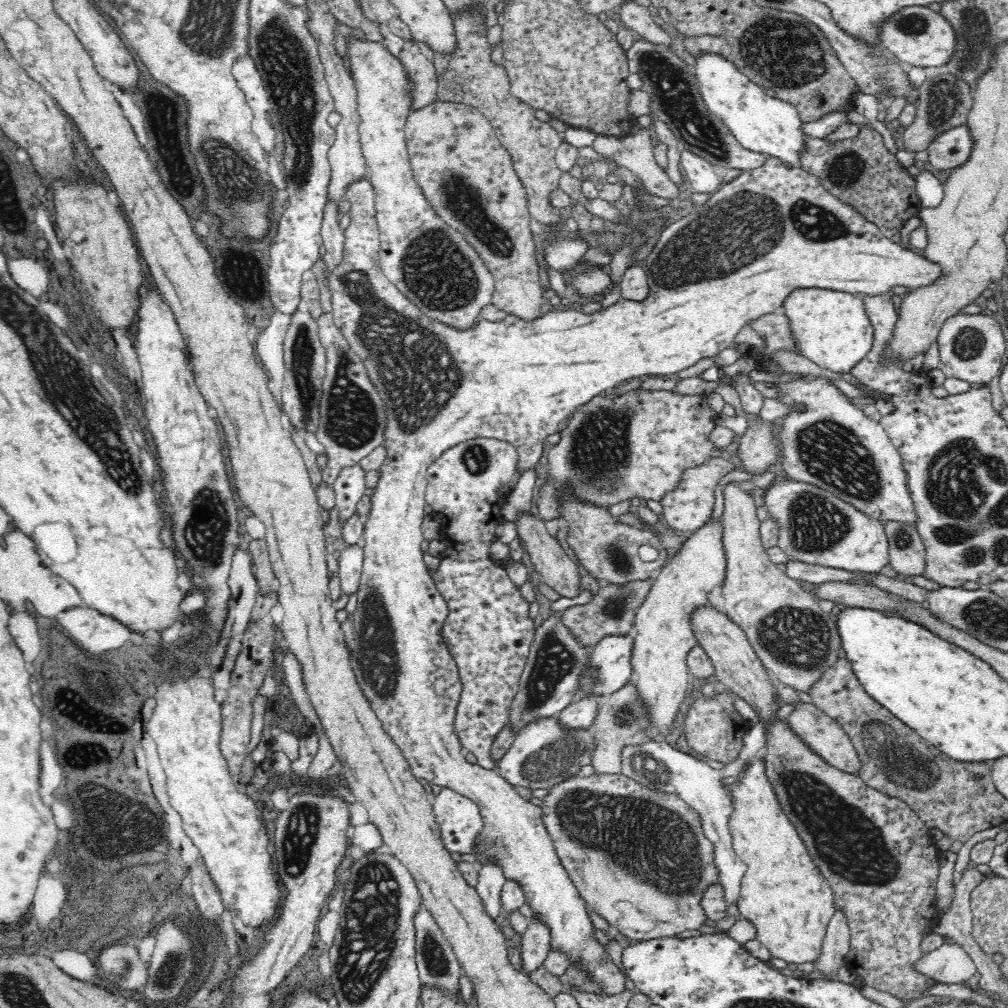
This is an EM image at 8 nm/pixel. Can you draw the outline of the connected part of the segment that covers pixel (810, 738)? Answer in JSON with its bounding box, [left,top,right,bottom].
[787,701,863,774]

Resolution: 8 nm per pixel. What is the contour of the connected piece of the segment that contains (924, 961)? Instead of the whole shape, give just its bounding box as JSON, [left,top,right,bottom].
[916,941,977,984]

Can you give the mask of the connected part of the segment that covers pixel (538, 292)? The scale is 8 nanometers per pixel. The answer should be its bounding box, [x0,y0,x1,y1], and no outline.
[405,100,545,319]

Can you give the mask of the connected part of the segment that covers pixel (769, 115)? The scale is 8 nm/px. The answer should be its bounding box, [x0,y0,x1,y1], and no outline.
[694,56,808,168]

